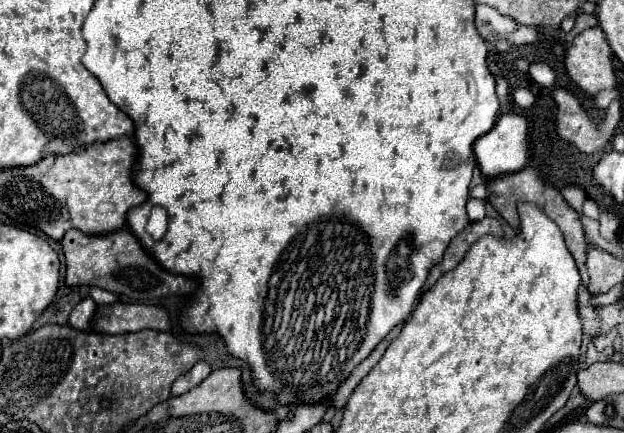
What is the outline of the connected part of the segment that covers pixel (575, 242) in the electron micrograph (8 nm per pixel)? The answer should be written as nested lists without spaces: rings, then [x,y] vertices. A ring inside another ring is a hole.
[[[526,168],[522,172],[516,172],[516,174],[506,174],[506,176],[500,176],[498,180],[488,180],[488,186],[490,186],[490,202],[492,206],[500,212],[500,216],[514,228],[518,230],[520,228],[520,216],[518,216],[518,210],[516,206],[520,202],[524,204],[538,204],[538,208],[552,220],[558,224],[564,240],[566,240],[566,246],[570,250],[570,254],[574,256],[576,260],[576,266],[578,266],[578,272],[582,276],[582,286],[588,288],[588,272],[586,272],[586,240],[584,240],[584,230],[582,230],[582,224],[580,224],[580,214],[576,210],[572,210],[566,200],[562,198],[562,194],[552,188],[552,186],[546,186],[538,172],[534,172],[532,168]]]

